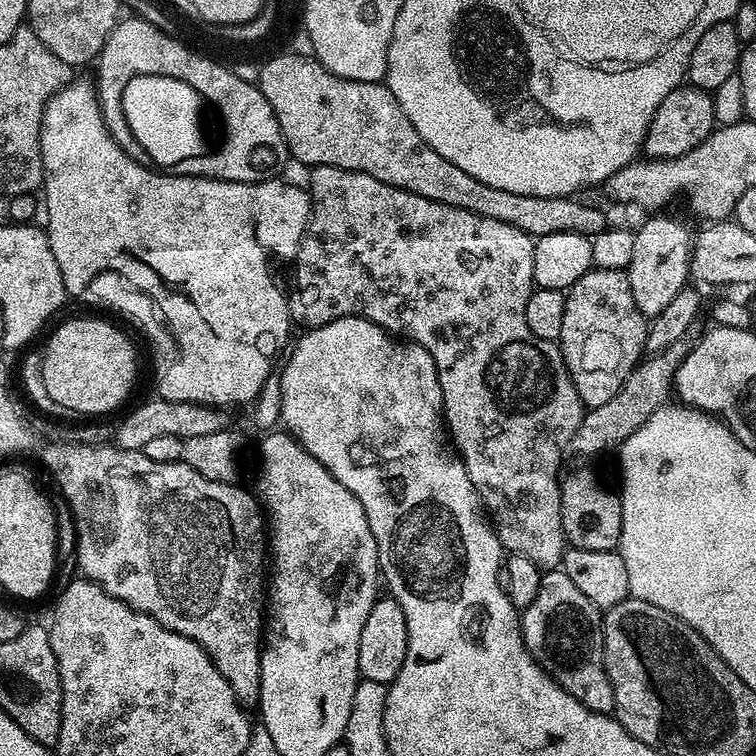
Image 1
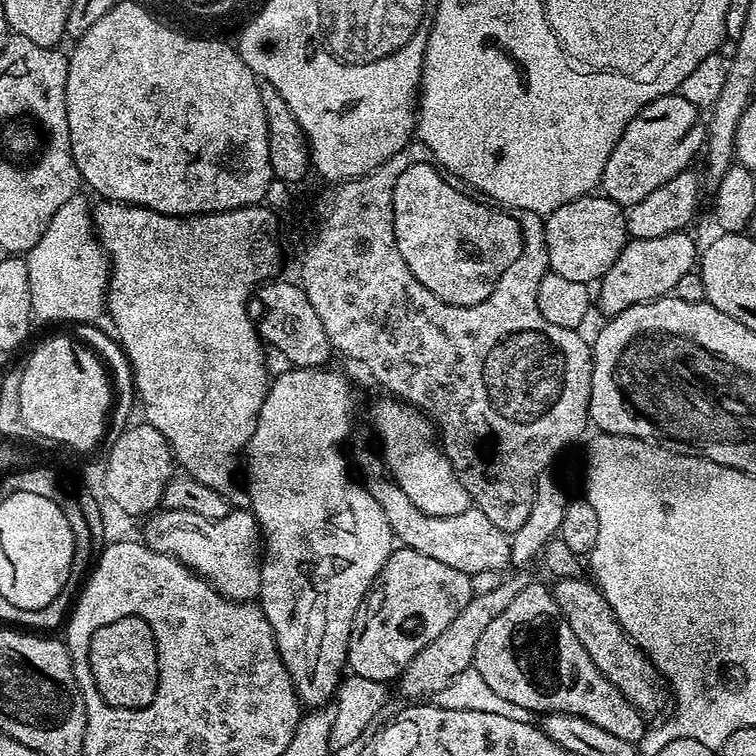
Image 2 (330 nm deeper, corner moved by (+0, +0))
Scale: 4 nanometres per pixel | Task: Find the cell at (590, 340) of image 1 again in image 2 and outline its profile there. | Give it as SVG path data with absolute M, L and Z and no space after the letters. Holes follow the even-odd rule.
M682 231L666 234L662 238L629 239L614 266L610 266L610 270L606 270L606 274L598 281L598 308L600 304L605 312L603 315L611 318L630 306L659 300L671 294L679 280L698 264L698 248L696 252L696 244L688 235L687 231Z

